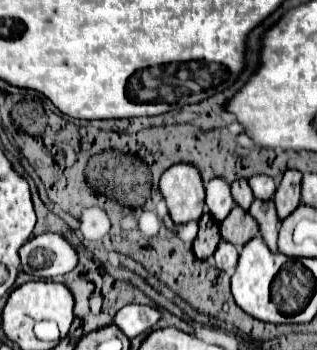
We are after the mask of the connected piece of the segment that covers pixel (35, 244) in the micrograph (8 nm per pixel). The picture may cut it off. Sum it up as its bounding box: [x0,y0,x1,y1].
[19,232,77,278]

